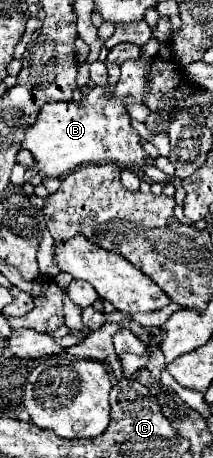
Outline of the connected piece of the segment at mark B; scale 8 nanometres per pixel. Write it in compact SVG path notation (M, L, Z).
M144 57L138 61L124 61L120 65L122 75L114 85L112 95L106 93L106 87L92 87L88 95L80 101L54 101L46 103L40 109L36 123L26 131L24 149L34 155L36 169L44 177L62 177L78 165L112 161L130 171L138 171L142 167L154 165L154 159L144 151L140 143L140 135L132 127L132 119L126 111L126 99L144 101L150 91L150 69L152 57Z

